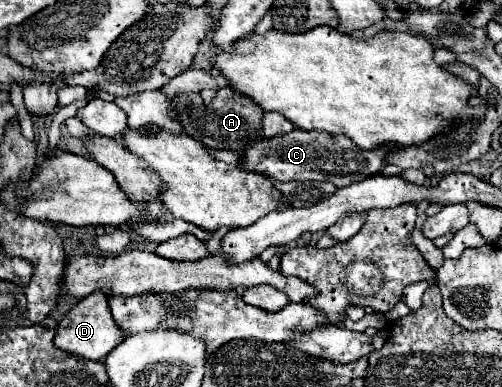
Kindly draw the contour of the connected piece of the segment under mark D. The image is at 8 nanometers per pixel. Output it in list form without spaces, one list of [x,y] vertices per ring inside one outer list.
[[[93,294],[87,296],[83,300],[79,300],[61,320],[57,326],[57,334],[55,334],[55,346],[71,352],[75,356],[87,358],[87,360],[97,360],[103,362],[105,356],[123,342],[123,332],[121,328],[117,328],[111,312],[109,312],[109,304],[107,304],[107,296],[105,294]]]

